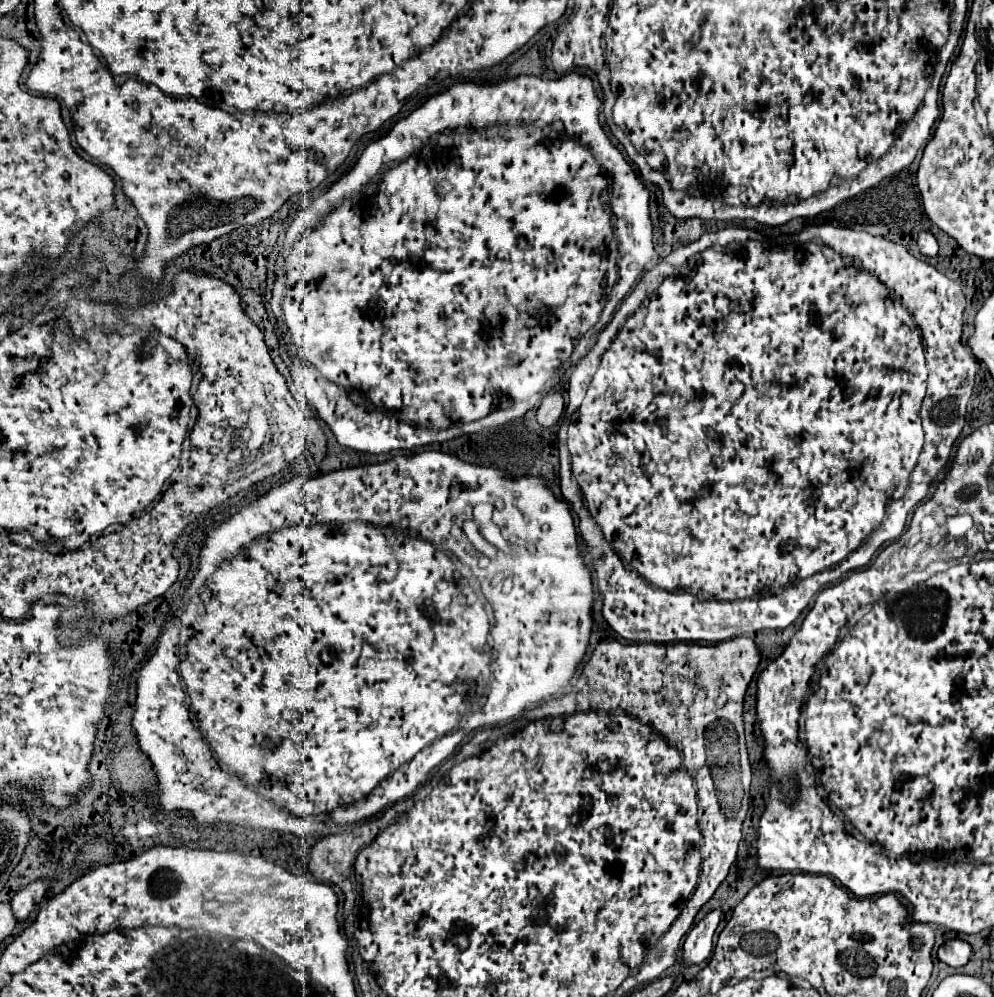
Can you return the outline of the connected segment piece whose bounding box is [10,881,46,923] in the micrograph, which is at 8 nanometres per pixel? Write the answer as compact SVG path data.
M34 881L12 897L10 907L12 907L12 913L14 913L18 923L22 923L30 917L34 907L42 901L44 893L46 893L46 881Z

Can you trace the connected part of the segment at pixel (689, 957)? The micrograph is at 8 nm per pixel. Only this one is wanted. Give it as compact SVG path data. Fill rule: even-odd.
M712 909L694 925L694 929L688 933L684 941L684 965L696 965L710 957L712 937L720 923L720 917L722 917L722 911Z

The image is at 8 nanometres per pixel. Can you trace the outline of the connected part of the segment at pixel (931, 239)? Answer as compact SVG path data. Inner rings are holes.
M922 231L918 235L918 249L922 255L926 257L934 257L938 253L938 243L936 243L936 237L930 233L930 231Z

